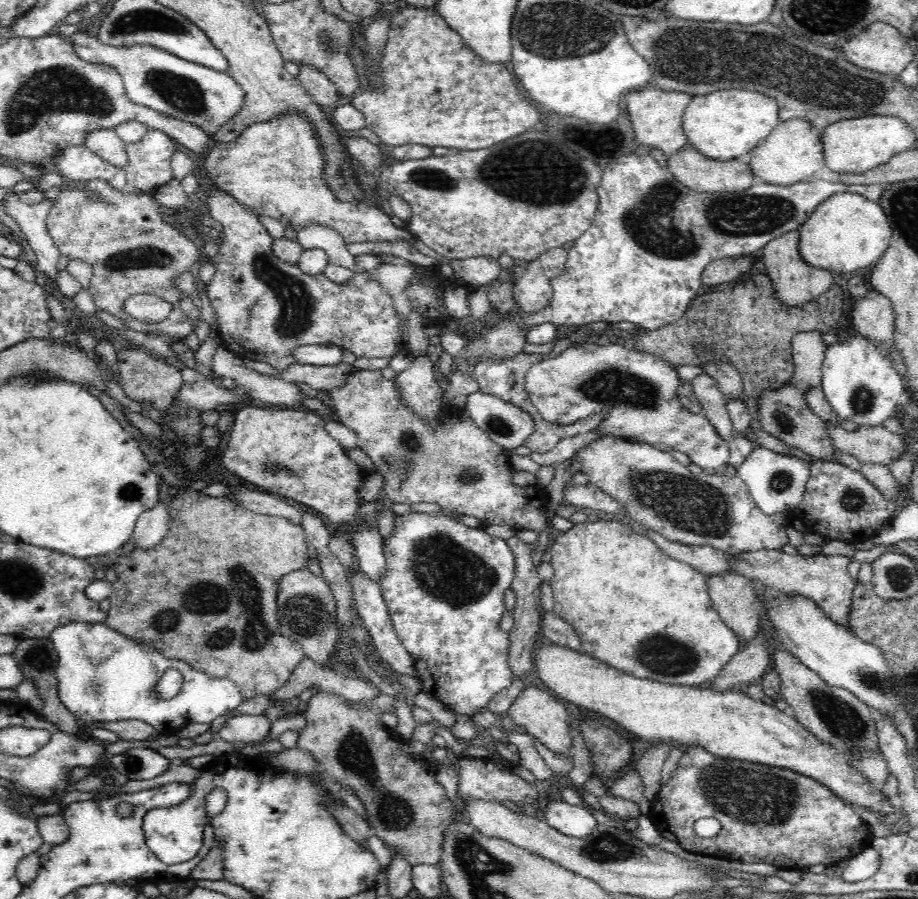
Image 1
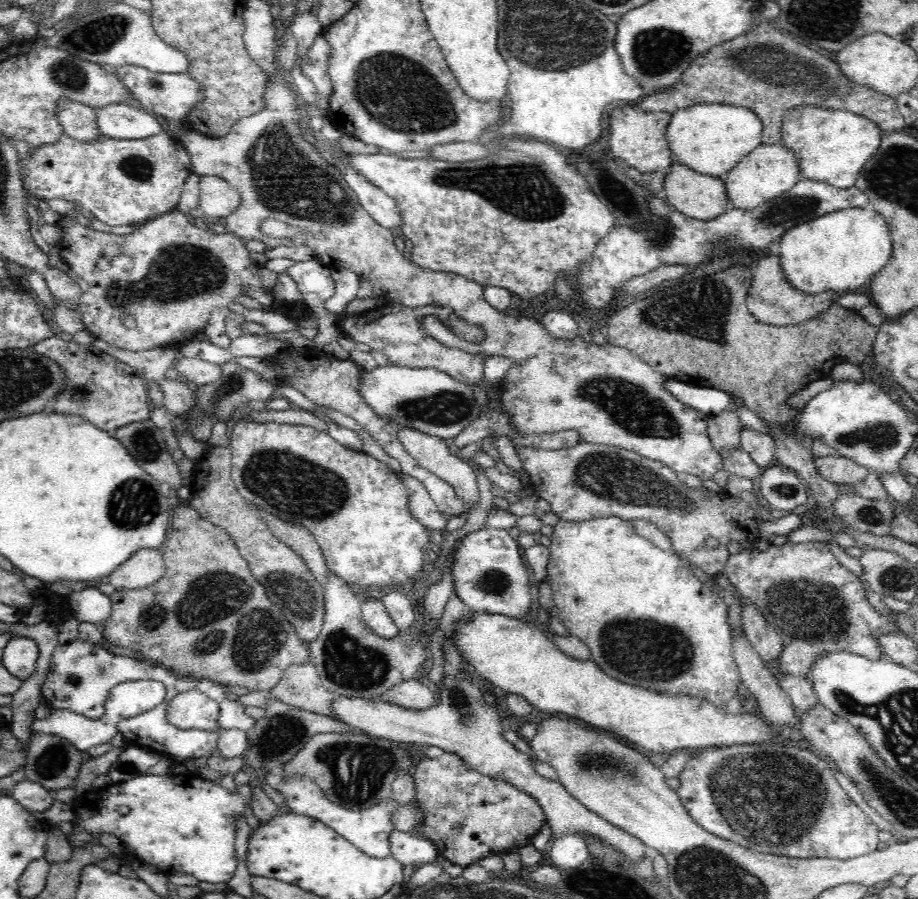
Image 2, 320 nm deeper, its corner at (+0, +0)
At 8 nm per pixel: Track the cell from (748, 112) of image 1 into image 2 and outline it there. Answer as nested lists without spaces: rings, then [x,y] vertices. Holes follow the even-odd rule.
[[[699,103],[672,113],[666,140],[675,161],[710,177],[725,177],[747,154],[762,144],[763,124],[752,110],[725,103]]]

